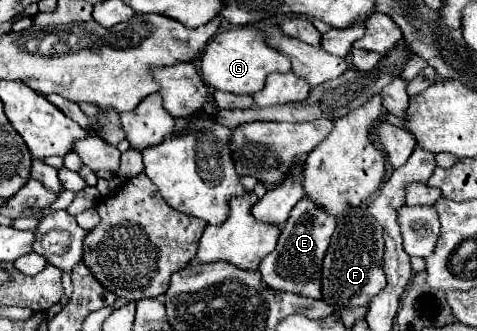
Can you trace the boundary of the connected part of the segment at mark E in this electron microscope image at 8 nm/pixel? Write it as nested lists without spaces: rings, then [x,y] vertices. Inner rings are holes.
[[[303,197],[289,213],[289,219],[283,225],[275,251],[261,261],[263,281],[277,291],[297,293],[309,299],[321,299],[321,263],[333,231],[335,219],[327,215],[319,205]]]

